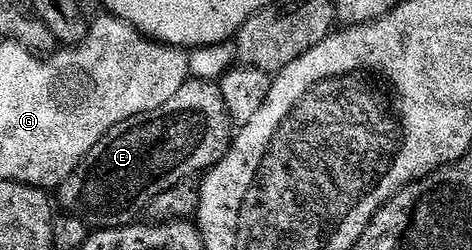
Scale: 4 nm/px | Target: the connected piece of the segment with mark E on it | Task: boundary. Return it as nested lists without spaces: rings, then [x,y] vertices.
[[[187,78],[184,86],[180,86],[164,106],[156,106],[156,110],[148,110],[148,114],[136,114],[136,118],[112,126],[112,130],[88,150],[80,166],[76,166],[66,181],[58,185],[57,203],[60,208],[62,203],[63,213],[79,216],[91,229],[120,228],[131,223],[141,208],[142,211],[149,209],[156,194],[164,194],[164,190],[172,190],[172,186],[189,181],[194,175],[197,177],[220,163],[231,143],[232,121],[224,106],[221,87],[213,80]]]

